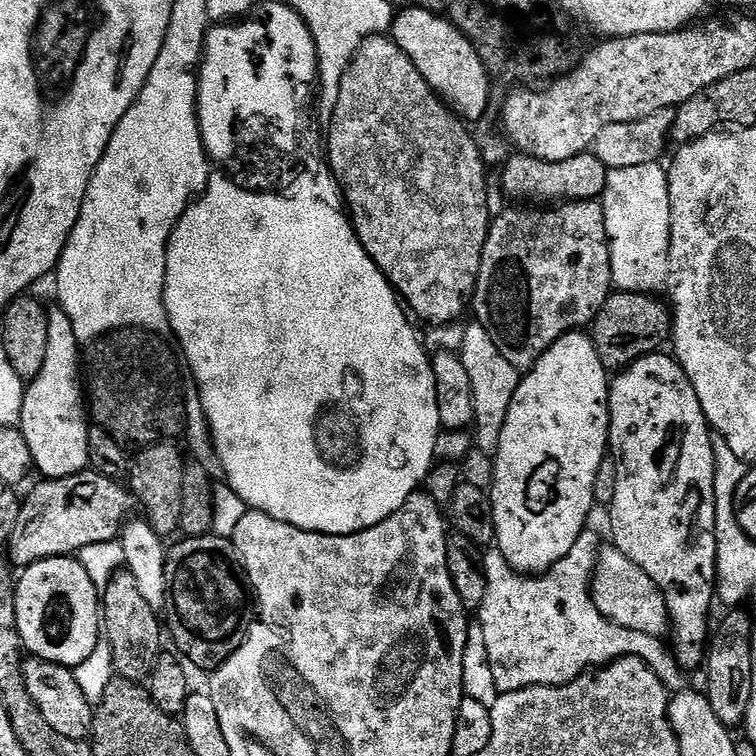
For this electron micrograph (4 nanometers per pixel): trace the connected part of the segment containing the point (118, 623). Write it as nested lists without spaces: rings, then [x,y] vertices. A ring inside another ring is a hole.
[[[121,570],[110,578],[110,582],[102,589],[102,632],[106,643],[112,651],[112,664],[115,675],[121,680],[147,681],[152,675],[158,658],[162,655],[160,648],[160,632],[162,636],[162,622],[157,619],[158,612],[150,608],[149,603],[139,594],[137,579],[127,570]]]

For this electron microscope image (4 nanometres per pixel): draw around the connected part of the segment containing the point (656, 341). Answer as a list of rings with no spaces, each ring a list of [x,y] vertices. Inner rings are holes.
[[[613,291],[590,325],[598,358],[609,370],[623,370],[644,356],[659,353],[667,340],[669,343],[673,332],[674,321],[669,305],[646,292]]]

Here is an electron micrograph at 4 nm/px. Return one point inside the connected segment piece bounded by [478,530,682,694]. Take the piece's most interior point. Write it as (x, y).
(543, 629)

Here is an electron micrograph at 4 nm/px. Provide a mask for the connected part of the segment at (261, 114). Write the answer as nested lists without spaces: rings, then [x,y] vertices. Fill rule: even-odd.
[[[268,8],[256,24],[245,19],[231,26],[209,27],[204,59],[198,69],[198,119],[205,152],[213,161],[230,159],[238,137],[244,137],[250,128],[264,132],[262,122],[270,126],[268,136],[272,136],[272,128],[276,128],[276,144],[280,144],[280,148],[292,148],[292,140],[298,138],[296,123],[305,115],[304,107],[313,95],[308,80],[312,80],[312,44],[308,44],[308,32],[300,28],[300,20],[296,20],[292,12]]]

